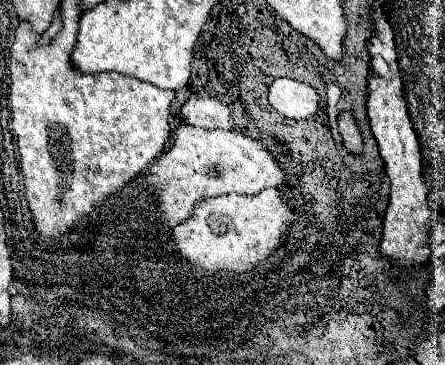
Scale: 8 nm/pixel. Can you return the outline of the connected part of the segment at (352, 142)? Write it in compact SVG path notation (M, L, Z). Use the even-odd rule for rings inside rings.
M341 110L337 116L337 132L339 132L339 142L343 144L343 148L353 154L359 156L363 154L363 136L355 124L355 116L351 110Z

